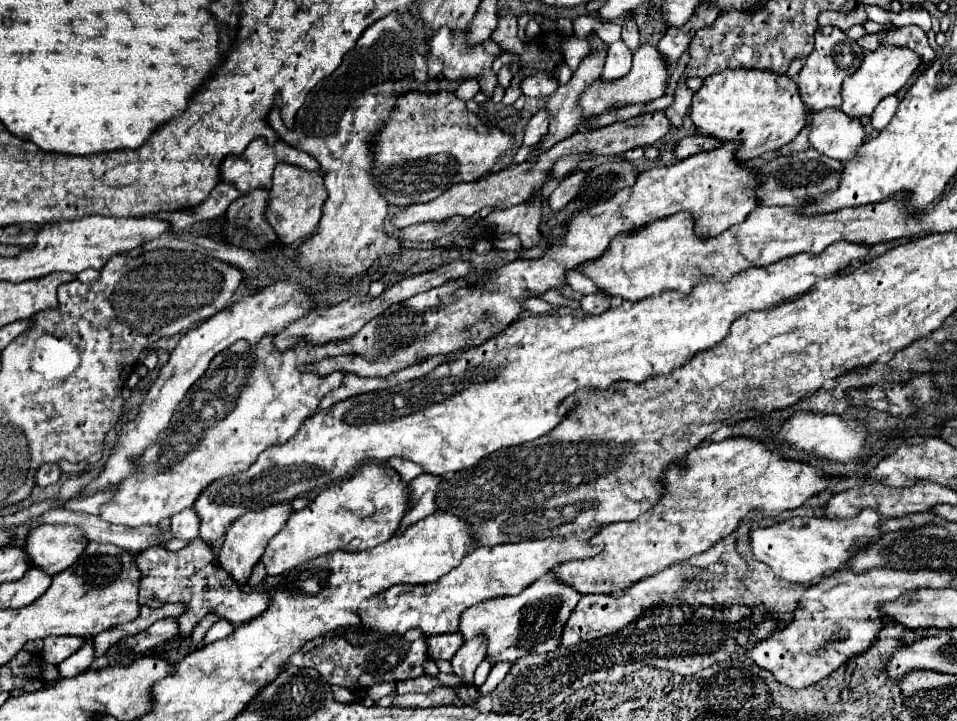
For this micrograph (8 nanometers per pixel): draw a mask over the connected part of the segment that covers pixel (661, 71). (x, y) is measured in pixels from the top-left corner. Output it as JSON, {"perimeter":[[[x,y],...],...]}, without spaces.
{"perimeter":[[[645,43],[633,53],[633,67],[629,75],[625,75],[621,81],[615,81],[615,85],[601,85],[601,81],[595,81],[589,87],[589,93],[585,93],[585,101],[581,101],[583,115],[591,111],[601,113],[601,109],[609,109],[609,105],[633,105],[653,101],[665,93],[667,83],[669,83],[669,65],[663,53],[659,53],[655,45]]]}

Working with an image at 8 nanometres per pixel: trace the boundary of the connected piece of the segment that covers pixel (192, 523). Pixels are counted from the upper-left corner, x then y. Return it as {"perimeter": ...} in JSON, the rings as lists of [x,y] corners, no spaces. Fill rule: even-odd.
{"perimeter":[[[185,509],[171,517],[171,533],[175,539],[185,539],[185,541],[195,539],[199,535],[197,525],[199,525],[199,521],[197,521],[197,515],[193,513],[193,509]]]}

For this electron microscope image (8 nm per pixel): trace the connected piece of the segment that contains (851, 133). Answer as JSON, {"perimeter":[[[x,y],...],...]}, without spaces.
{"perimeter":[[[825,109],[825,113],[813,111],[809,143],[821,155],[849,161],[857,157],[865,139],[867,133],[863,123],[859,119],[851,119],[841,109]]]}

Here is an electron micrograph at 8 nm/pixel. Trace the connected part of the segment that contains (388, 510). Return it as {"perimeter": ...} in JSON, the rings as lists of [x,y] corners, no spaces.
{"perimeter":[[[361,465],[361,469],[357,469],[357,473],[353,473],[349,479],[341,481],[335,487],[323,489],[305,509],[301,511],[293,511],[287,519],[287,525],[269,541],[261,563],[267,569],[267,575],[281,575],[289,569],[295,569],[297,565],[311,561],[319,555],[327,555],[333,551],[367,551],[373,549],[377,543],[387,541],[389,537],[393,537],[393,533],[399,527],[399,521],[407,509],[407,485],[401,485],[401,479],[397,477],[397,473],[389,473],[389,469],[385,469],[385,465]]]}

